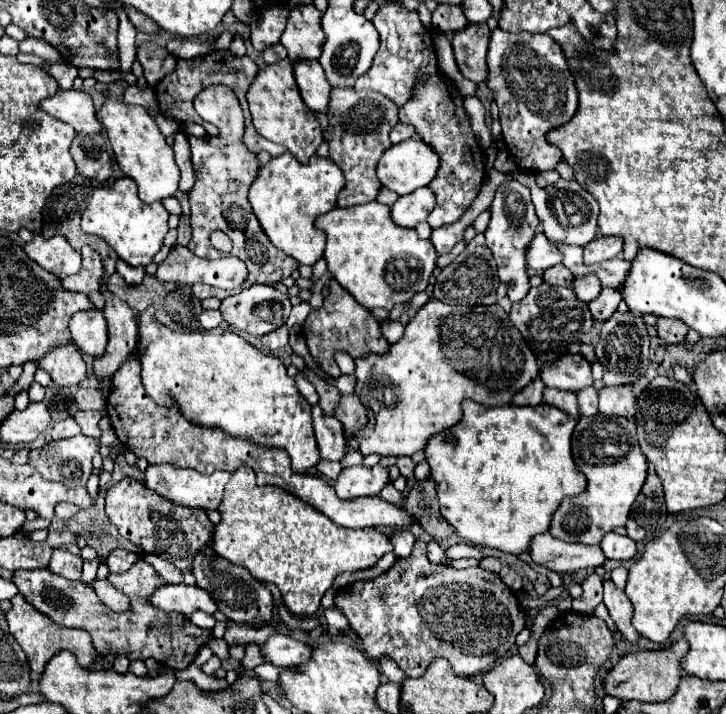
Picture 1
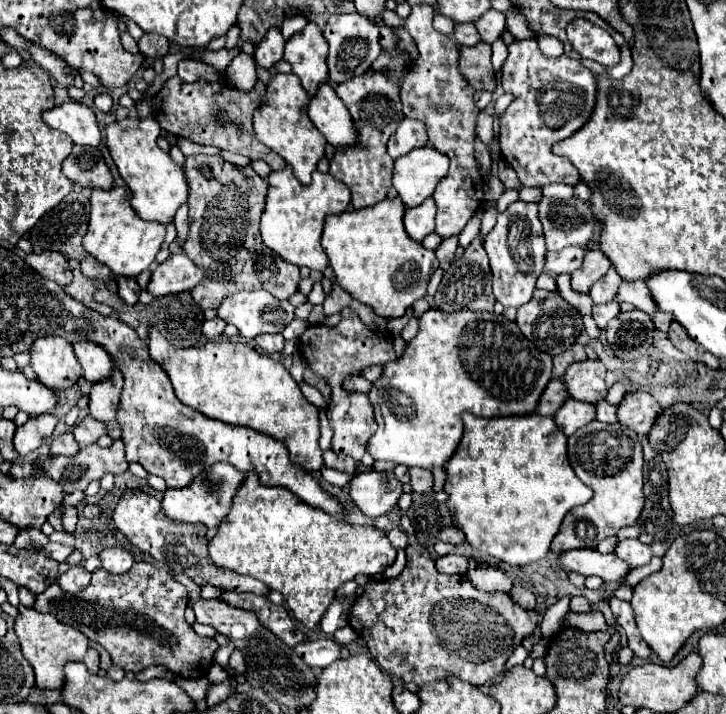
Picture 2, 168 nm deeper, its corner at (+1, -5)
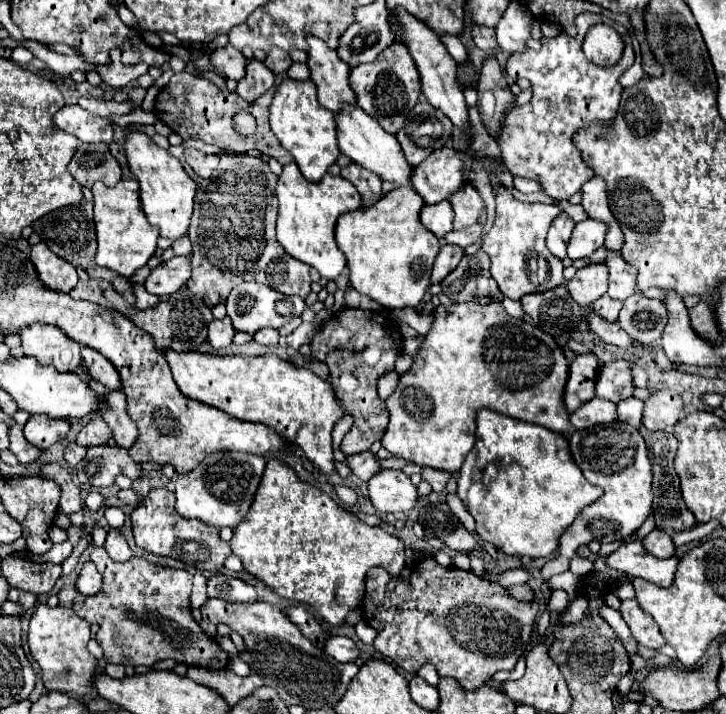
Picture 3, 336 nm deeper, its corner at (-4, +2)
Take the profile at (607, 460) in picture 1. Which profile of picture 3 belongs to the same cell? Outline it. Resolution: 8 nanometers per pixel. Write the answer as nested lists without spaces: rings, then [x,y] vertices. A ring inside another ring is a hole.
[[[621,421],[587,427],[581,431],[573,431],[569,435],[569,449],[583,475],[593,485],[601,485],[605,493],[595,503],[587,505],[565,529],[565,533],[559,539],[559,551],[541,569],[541,575],[545,579],[567,571],[569,561],[575,557],[577,547],[583,543],[609,543],[615,539],[629,539],[629,535],[635,529],[639,529],[643,521],[649,517],[653,507],[651,463],[639,429],[635,429],[633,425],[621,425]]]

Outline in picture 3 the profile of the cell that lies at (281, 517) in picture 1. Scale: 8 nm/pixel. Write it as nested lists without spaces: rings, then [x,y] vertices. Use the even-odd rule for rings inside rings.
[[[273,457],[267,459],[265,473],[257,487],[251,509],[247,511],[245,519],[233,529],[233,539],[229,545],[233,555],[243,561],[247,573],[273,587],[281,597],[309,605],[329,625],[343,623],[345,615],[351,609],[361,607],[361,601],[365,597],[365,575],[371,567],[379,565],[391,575],[399,575],[405,567],[405,545],[399,537],[387,533],[381,527],[363,523],[357,515],[339,507],[329,495],[301,481],[289,465]]]

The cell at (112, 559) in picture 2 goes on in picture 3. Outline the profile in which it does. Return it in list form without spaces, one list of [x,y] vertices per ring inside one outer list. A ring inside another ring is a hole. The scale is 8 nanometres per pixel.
[[[111,529],[111,531],[107,533],[105,551],[109,553],[109,557],[111,557],[113,561],[119,561],[119,563],[125,563],[125,561],[129,561],[129,559],[133,557],[131,547],[127,545],[127,541],[125,541],[123,533],[121,533],[121,531],[117,531],[117,529]]]

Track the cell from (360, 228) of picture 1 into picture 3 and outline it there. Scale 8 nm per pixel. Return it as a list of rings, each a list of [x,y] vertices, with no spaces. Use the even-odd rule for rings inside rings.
[[[397,187],[375,205],[343,213],[337,219],[335,241],[347,257],[349,285],[387,309],[417,307],[431,285],[431,269],[441,243],[417,223],[417,211],[423,205],[421,195],[411,187]]]

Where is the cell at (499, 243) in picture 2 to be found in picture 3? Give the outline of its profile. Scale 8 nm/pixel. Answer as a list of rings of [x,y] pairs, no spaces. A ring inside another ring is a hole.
[[[507,189],[497,193],[497,219],[483,241],[483,251],[491,257],[491,275],[497,281],[501,293],[513,301],[521,301],[523,295],[547,291],[563,285],[563,263],[553,257],[545,245],[545,235],[553,217],[561,209],[557,205],[543,203],[521,203],[513,199]]]

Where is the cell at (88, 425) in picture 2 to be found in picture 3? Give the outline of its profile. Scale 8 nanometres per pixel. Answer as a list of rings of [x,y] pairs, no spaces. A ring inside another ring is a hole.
[[[93,417],[77,435],[77,443],[91,447],[91,445],[103,445],[111,439],[111,429],[101,417]]]

